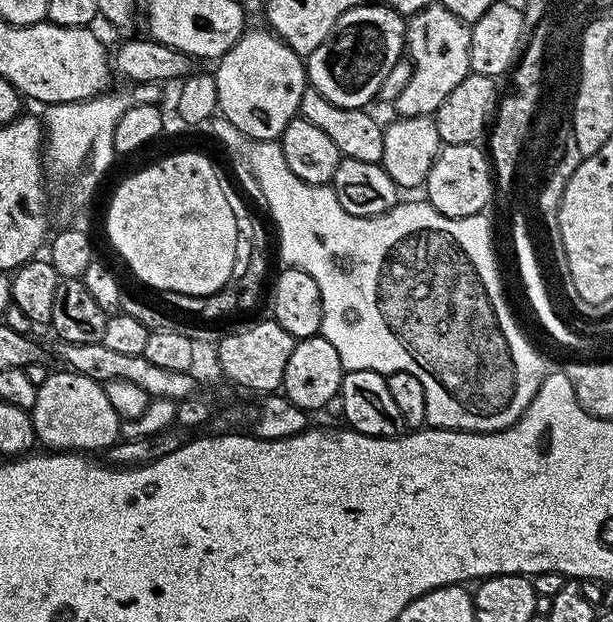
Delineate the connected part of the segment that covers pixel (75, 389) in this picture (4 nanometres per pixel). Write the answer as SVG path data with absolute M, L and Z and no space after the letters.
M68 368L50 373L49 379L37 387L31 413L37 442L53 452L104 452L118 441L121 432L122 420L111 408L104 385Z

